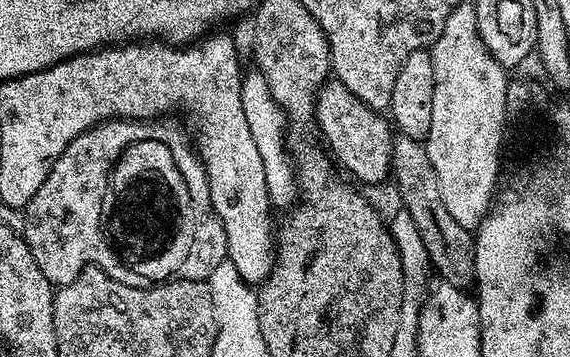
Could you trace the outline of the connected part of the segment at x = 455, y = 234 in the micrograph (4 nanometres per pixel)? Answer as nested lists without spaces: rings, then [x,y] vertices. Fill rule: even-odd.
[[[403,135],[397,136],[392,142],[390,175],[394,181],[396,179],[394,188],[401,193],[403,208],[410,213],[410,219],[418,229],[431,268],[440,272],[439,280],[467,290],[476,280],[474,233],[473,230],[462,227],[462,223],[457,223],[454,215],[446,211],[446,203],[438,191],[438,175],[434,175],[434,163],[430,163],[430,155],[426,151],[424,141],[415,141]]]

